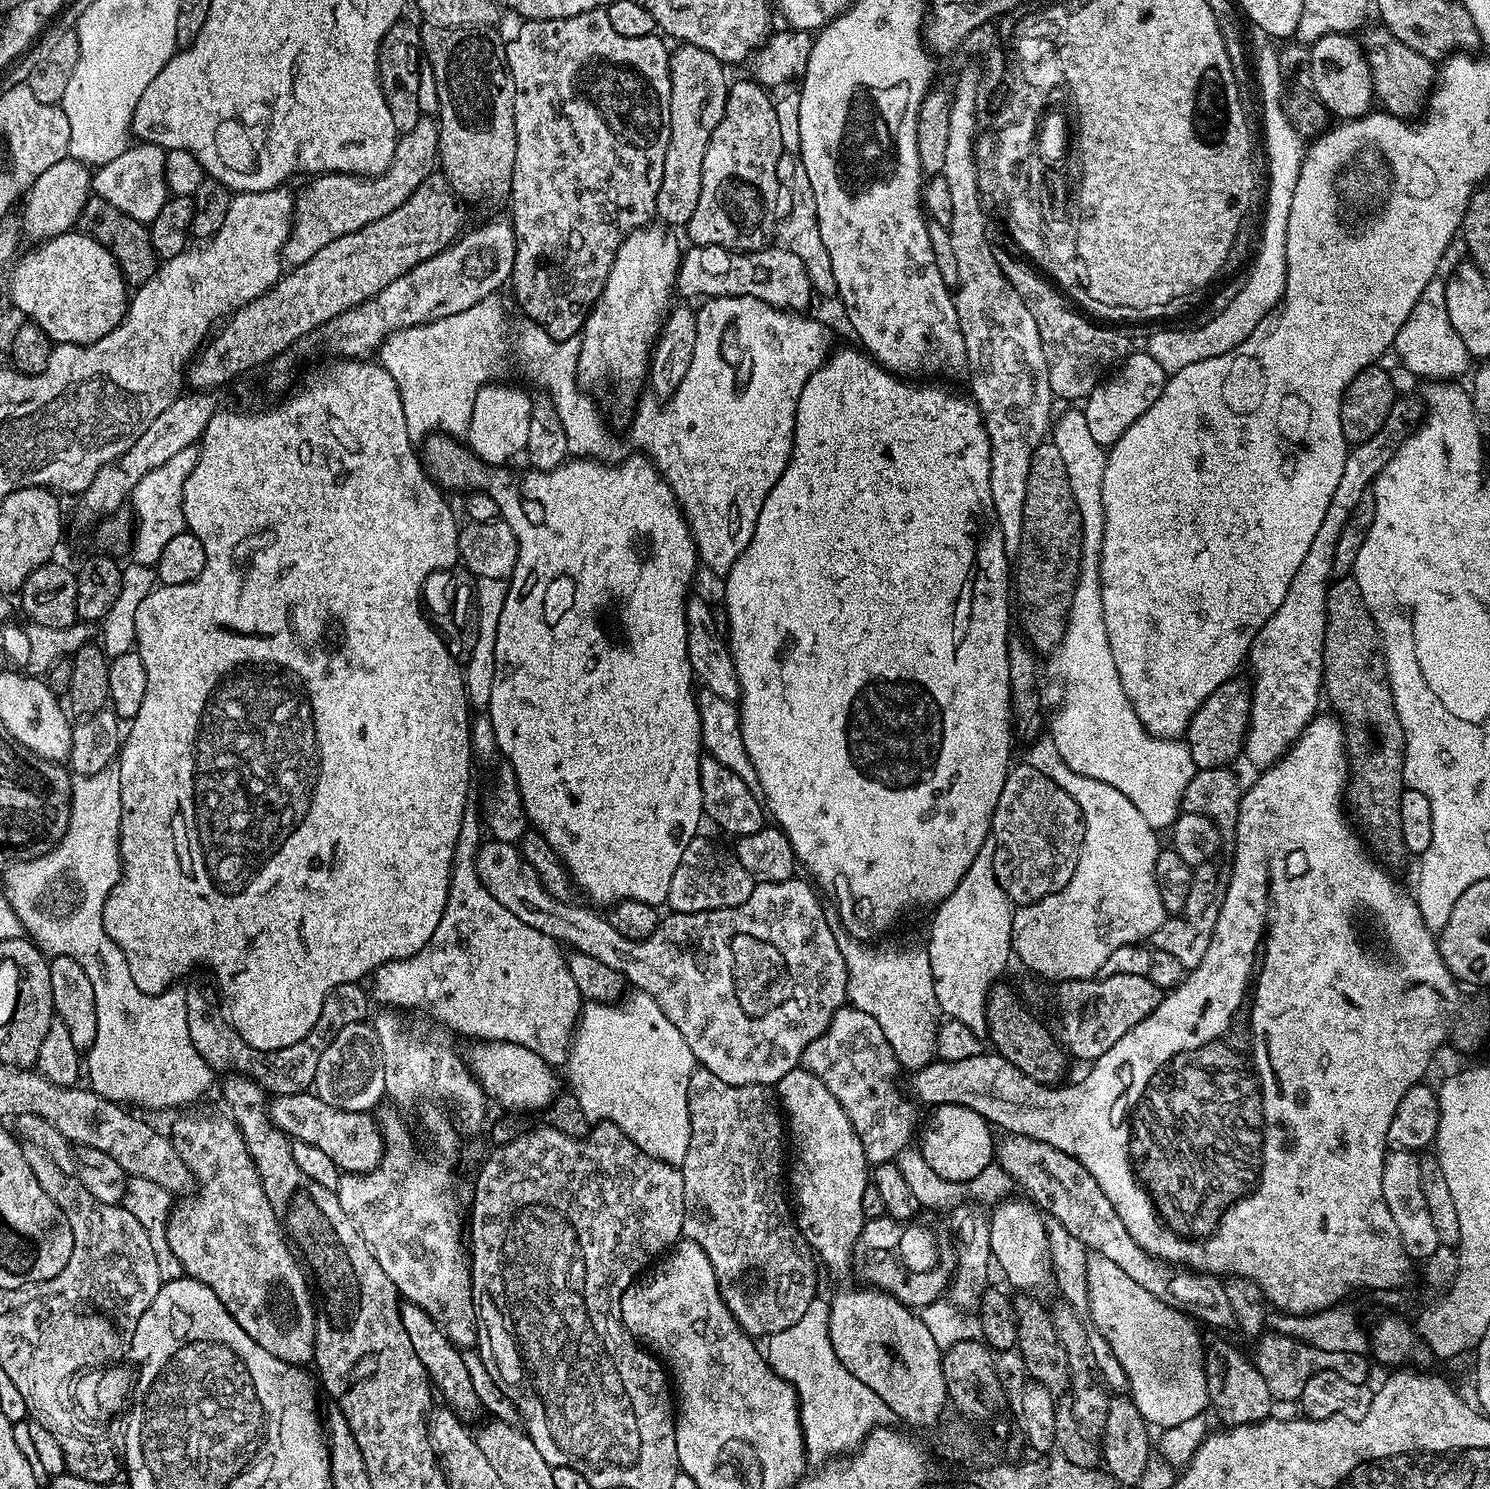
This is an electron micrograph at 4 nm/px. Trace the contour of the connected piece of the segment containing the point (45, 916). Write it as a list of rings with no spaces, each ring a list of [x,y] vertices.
[[[109,767],[100,773],[90,774],[89,776],[72,776],[72,810],[70,812],[70,822],[66,834],[56,847],[47,852],[45,856],[36,856],[33,860],[22,860],[19,864],[12,865],[7,872],[3,873],[2,888],[6,894],[6,898],[10,902],[10,906],[14,906],[14,914],[18,914],[18,918],[22,922],[25,933],[30,937],[33,944],[40,949],[41,952],[49,957],[53,956],[69,956],[74,958],[74,962],[78,962],[78,966],[82,966],[82,970],[86,970],[86,975],[90,977],[90,982],[94,986],[94,1006],[98,1006],[98,1038],[94,1038],[94,1046],[86,1049],[86,1080],[93,1092],[97,1092],[102,1098],[107,1100],[115,1100],[123,1102],[125,1105],[132,1106],[132,1103],[141,1104],[144,1108],[176,1108],[179,1104],[192,1104],[208,1087],[212,1084],[214,1073],[207,1062],[202,1058],[202,1054],[198,1054],[198,1050],[194,1050],[194,1042],[190,1042],[190,1030],[186,1026],[186,998],[184,997],[184,988],[173,986],[166,992],[161,992],[158,996],[151,996],[142,990],[138,990],[138,986],[134,986],[134,978],[130,978],[130,966],[126,966],[126,958],[122,954],[122,950],[110,938],[110,934],[104,932],[102,926],[102,910],[106,898],[114,890],[114,886],[120,880],[120,823],[122,822],[122,786],[118,782],[118,774],[115,767]]]

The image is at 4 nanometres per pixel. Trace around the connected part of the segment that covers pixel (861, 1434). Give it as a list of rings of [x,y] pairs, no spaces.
[[[827,1299],[812,1300],[806,1314],[802,1314],[794,1326],[786,1326],[786,1330],[778,1330],[778,1334],[766,1340],[769,1366],[794,1386],[800,1399],[804,1448],[808,1451],[809,1461],[816,1466],[855,1453],[875,1428],[891,1425],[894,1420],[890,1406],[886,1406],[866,1382],[858,1382],[858,1378],[838,1362],[828,1333],[829,1307]]]

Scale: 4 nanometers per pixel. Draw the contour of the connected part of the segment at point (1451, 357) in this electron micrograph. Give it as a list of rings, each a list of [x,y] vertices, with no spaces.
[[[1443,279],[1431,280],[1426,290],[1422,290],[1414,310],[1410,310],[1410,318],[1406,318],[1402,330],[1398,330],[1395,352],[1405,370],[1412,376],[1421,376],[1424,382],[1452,382],[1460,378],[1456,376],[1469,371],[1470,357],[1466,346],[1462,346],[1462,338],[1458,338],[1454,326],[1450,326]]]

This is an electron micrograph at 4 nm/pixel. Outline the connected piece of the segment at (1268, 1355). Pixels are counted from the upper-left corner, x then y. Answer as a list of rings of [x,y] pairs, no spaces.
[[[1273,1330],[1261,1335],[1255,1341],[1256,1353],[1251,1353],[1250,1359],[1256,1365],[1258,1374],[1266,1382],[1266,1390],[1270,1390],[1273,1401],[1292,1400],[1299,1401],[1302,1390],[1310,1378],[1319,1372],[1333,1372],[1350,1382],[1368,1384],[1368,1364],[1370,1360],[1367,1355],[1358,1353],[1331,1353],[1325,1350],[1315,1349],[1314,1346],[1301,1344],[1292,1337],[1283,1336]]]

